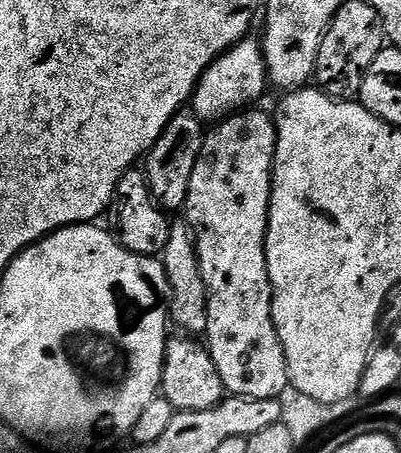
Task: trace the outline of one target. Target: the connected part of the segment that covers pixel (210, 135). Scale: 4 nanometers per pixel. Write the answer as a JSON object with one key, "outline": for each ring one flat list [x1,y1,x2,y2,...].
{"outline":[[244,109,228,116,222,122,214,124,204,134,201,145,201,157,197,157,197,166,193,168,193,177,189,177,189,197,185,208,186,222,197,225,197,242,199,244,199,264,203,280,207,286,209,297,209,325,205,332,205,346,213,357,213,365,217,365,217,373,221,373,224,388,231,395,244,395,254,399,279,399,283,390,288,390,291,378,285,361,285,349,277,337,277,329,273,321,273,305,271,304,271,282,267,268,267,218,271,204,271,175,275,172,275,121,270,114,266,115,257,109]]}

